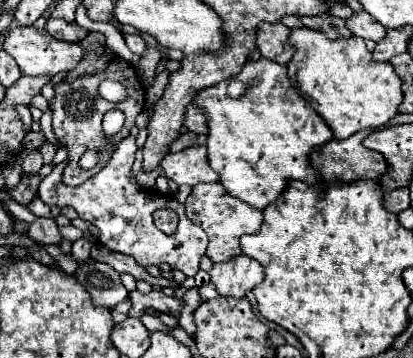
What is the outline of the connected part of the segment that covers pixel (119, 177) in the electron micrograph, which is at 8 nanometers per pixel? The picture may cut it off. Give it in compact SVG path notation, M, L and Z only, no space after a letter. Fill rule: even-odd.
M132 136L124 138L118 146L116 152L112 154L110 162L90 180L86 180L82 186L70 188L62 184L58 178L62 178L62 170L68 164L68 160L60 162L54 166L54 170L40 182L38 196L48 204L48 206L70 206L78 212L78 216L86 222L92 222L98 230L100 236L98 240L120 254L132 256L140 266L160 266L160 264L170 264L172 270L180 270L186 276L194 276L198 272L200 258L206 252L206 232L192 224L186 214L184 214L184 204L180 204L174 198L166 198L158 192L150 192L140 188L132 178L130 178L130 168L134 164L134 154L136 154L136 142ZM158 208L172 208L180 216L180 228L174 234L164 234L160 232L154 222L152 222L152 212Z

